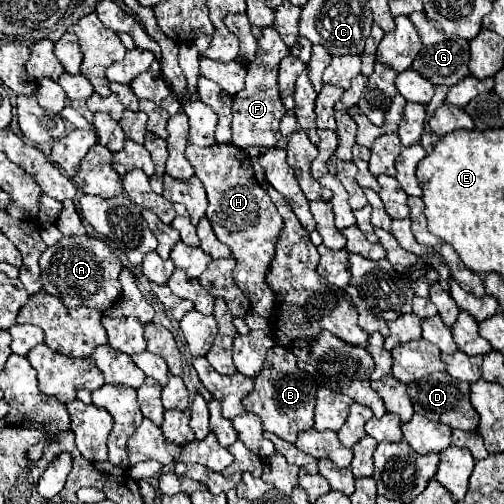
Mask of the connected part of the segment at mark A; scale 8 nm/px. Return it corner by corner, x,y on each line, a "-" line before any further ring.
91,236
61,238
57,244
47,246
47,250
41,254
39,266
43,290
57,296
69,308
87,306
105,312
121,294
121,284
117,278
123,266
103,240

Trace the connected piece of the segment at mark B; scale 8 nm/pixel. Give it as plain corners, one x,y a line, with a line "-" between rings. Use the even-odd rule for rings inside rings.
273,346
267,352
263,370
259,372
259,376
253,382
251,394
243,400
243,406
247,408
247,412
253,412
261,418
263,428
267,432
273,432
279,438
293,444
299,432
313,428
315,390
317,390
317,382
309,374
303,374
297,368
295,354
291,354
291,350
287,350
287,348

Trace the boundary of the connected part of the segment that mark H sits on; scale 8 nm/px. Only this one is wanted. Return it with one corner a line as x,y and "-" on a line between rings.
189,144
185,152
187,160
195,168
195,176
203,182
209,196
207,218
217,238
227,244
237,258
233,280
249,298
253,312
267,318
273,310
273,292
265,282
265,272
275,254
275,240
283,228
281,216
275,210
275,204
271,202
267,190
263,190
255,180
253,166
245,150
239,150
233,144
215,144
209,148

